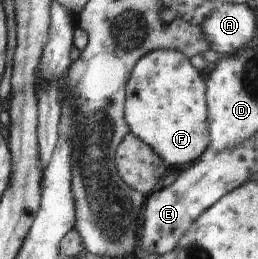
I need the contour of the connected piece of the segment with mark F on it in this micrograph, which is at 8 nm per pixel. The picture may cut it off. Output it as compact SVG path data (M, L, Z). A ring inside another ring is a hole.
M156 49L156 52L151 51L148 56L144 56L144 60L140 60L140 64L136 64L136 72L132 72L132 80L128 80L128 123L132 124L132 133L138 137L145 144L151 146L156 153L160 154L160 157L171 166L182 166L183 164L195 163L196 161L204 158L208 155L208 146L211 144L210 126L208 120L210 114L206 110L207 100L207 84L204 84L202 76L198 74L198 70L190 64L190 60L184 56L183 53L176 51L175 49Z

